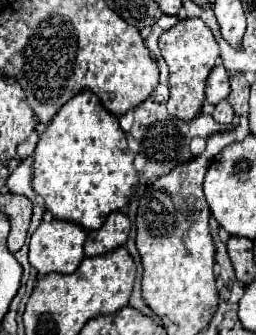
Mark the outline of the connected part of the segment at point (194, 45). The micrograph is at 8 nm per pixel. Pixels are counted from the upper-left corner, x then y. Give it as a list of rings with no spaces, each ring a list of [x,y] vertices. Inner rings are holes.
[[[198,17],[178,21],[172,29],[164,31],[160,35],[160,47],[162,47],[162,57],[166,59],[170,67],[170,99],[168,99],[168,113],[172,113],[178,119],[192,119],[200,113],[202,103],[204,103],[204,83],[212,67],[216,65],[218,59],[218,43],[208,29],[204,21]]]

